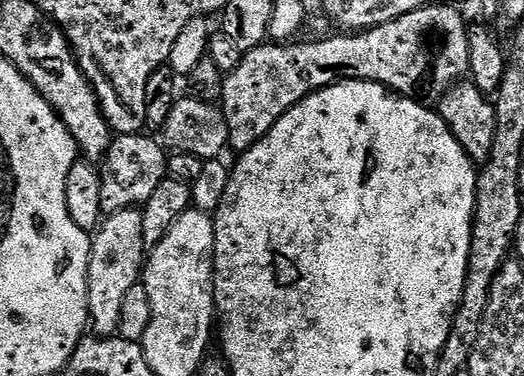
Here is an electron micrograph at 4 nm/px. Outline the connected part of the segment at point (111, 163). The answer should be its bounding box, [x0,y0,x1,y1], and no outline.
[99,132,169,215]

